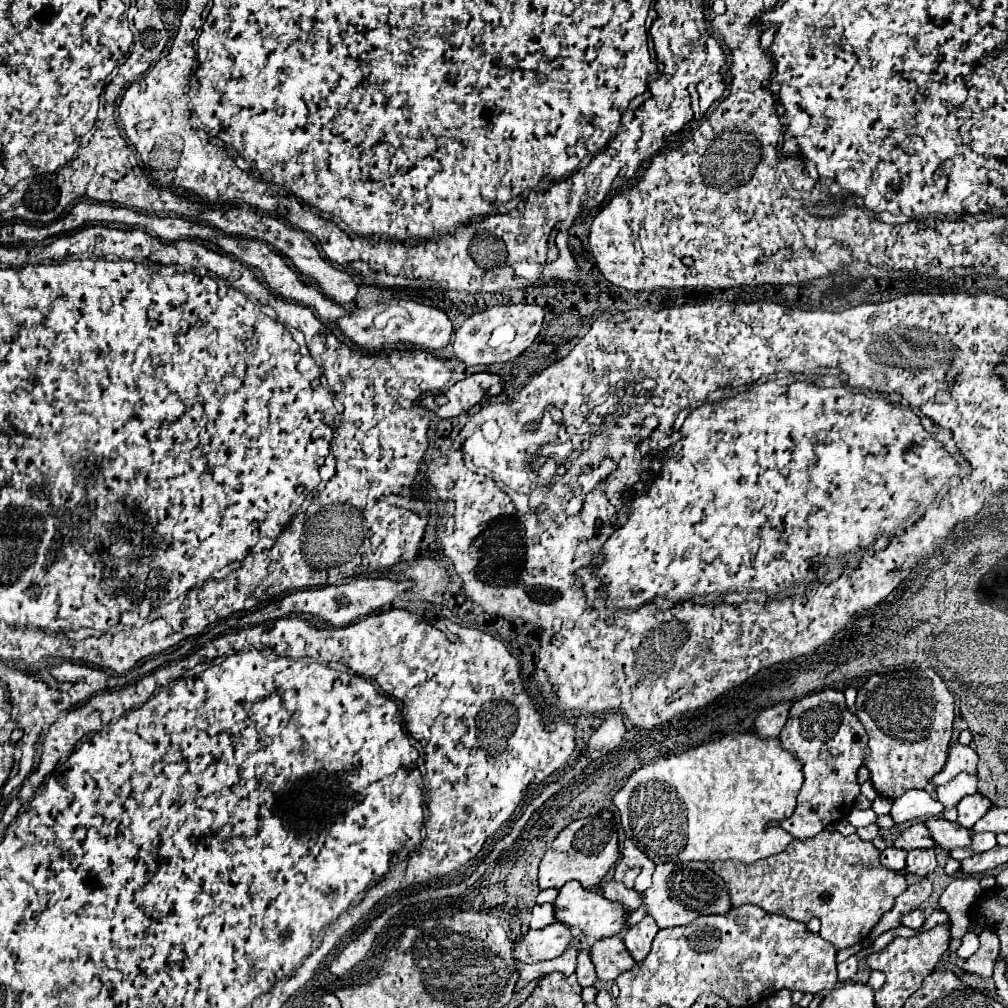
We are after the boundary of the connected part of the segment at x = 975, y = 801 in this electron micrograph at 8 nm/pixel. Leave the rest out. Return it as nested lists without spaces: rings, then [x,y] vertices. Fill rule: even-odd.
[[[969,794],[965,796],[959,804],[957,804],[957,824],[971,830],[971,826],[987,812],[987,808],[991,808],[991,802],[981,796],[981,794]]]

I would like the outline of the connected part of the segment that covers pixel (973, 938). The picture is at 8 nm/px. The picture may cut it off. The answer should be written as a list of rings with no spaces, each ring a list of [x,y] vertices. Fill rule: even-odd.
[[[971,931],[967,932],[961,939],[961,946],[956,951],[957,955],[963,959],[972,956],[979,948],[979,938]]]

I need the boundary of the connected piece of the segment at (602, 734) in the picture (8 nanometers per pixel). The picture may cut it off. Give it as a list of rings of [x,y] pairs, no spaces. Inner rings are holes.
[[[621,712],[611,714],[611,716],[593,732],[593,736],[591,736],[591,740],[589,740],[589,748],[591,748],[589,758],[595,760],[595,758],[603,756],[605,752],[613,750],[615,746],[619,746],[619,742],[621,742],[621,738],[623,738],[625,732],[626,728]]]

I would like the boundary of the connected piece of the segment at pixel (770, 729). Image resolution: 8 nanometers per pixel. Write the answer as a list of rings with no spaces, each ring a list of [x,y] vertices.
[[[781,702],[781,704],[775,704],[767,710],[763,710],[755,718],[755,730],[759,732],[759,736],[777,736],[787,722],[791,706],[793,706],[793,702]]]

